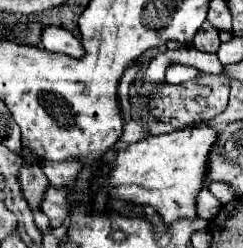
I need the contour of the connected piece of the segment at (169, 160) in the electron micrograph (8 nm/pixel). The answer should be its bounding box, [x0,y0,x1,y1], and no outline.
[103,128,219,222]

